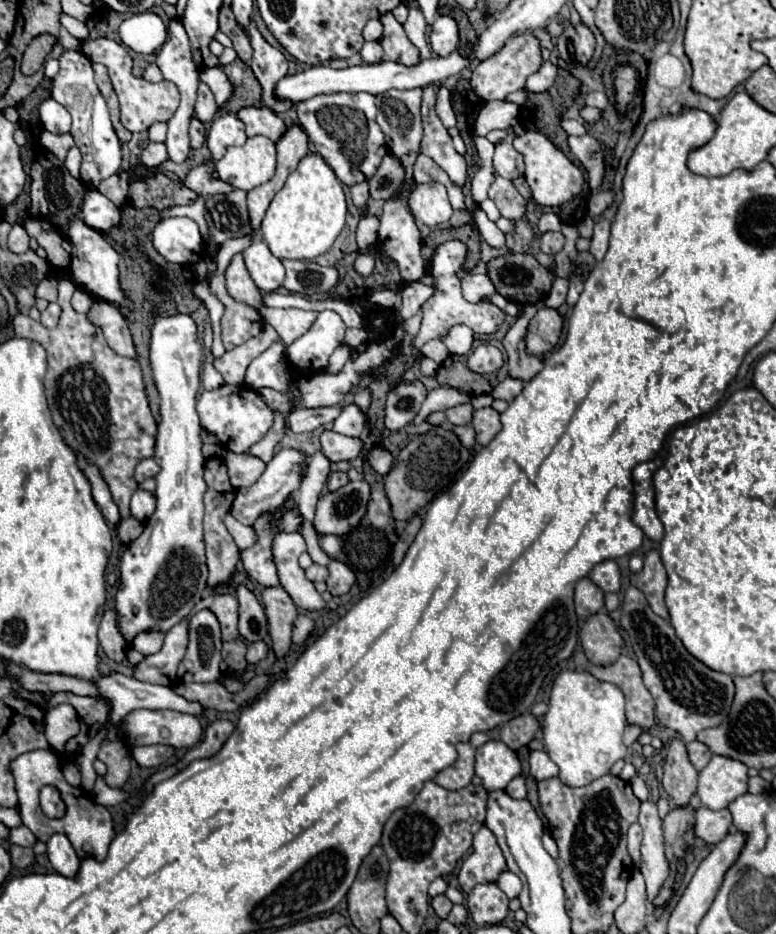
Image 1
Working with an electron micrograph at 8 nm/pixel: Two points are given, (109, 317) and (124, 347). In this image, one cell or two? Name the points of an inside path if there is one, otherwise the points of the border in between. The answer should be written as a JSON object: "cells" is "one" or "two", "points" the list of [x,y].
{"cells":"one","points":[[115,332]]}

